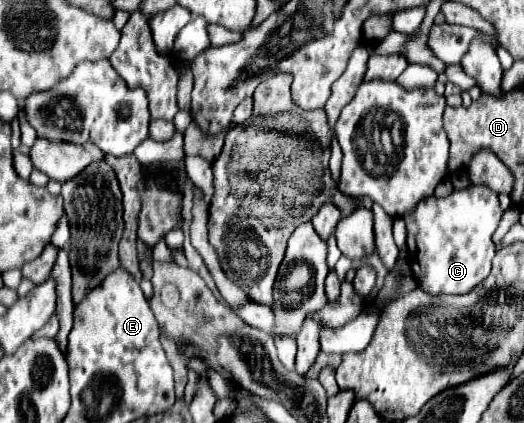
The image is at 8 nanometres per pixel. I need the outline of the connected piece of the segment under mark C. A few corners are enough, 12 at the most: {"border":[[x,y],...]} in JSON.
{"border":[[486,185],[404,215],[408,265],[428,295],[490,273],[502,219]]}

